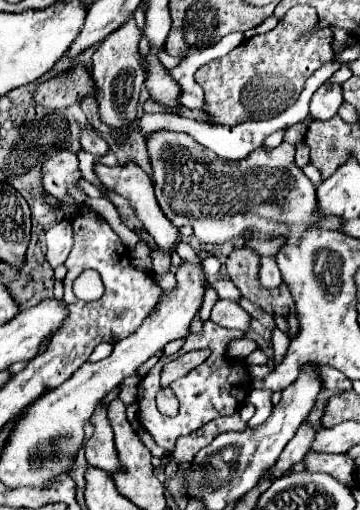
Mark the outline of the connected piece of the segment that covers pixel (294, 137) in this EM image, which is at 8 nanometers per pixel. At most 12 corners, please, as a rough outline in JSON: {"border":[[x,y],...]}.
{"border":[[298,122],[287,129],[283,140],[295,145],[304,139],[308,126]]}

